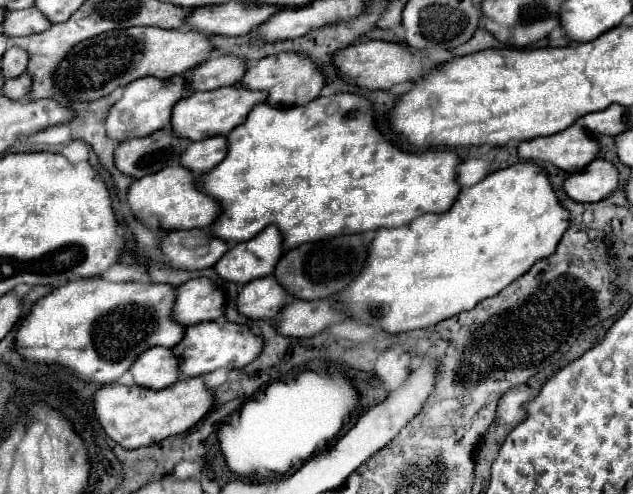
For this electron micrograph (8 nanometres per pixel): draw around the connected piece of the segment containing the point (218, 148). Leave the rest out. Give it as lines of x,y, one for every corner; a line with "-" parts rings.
212,136
198,142
190,142
190,148
182,154
180,164
190,170
212,170
228,154
226,136

